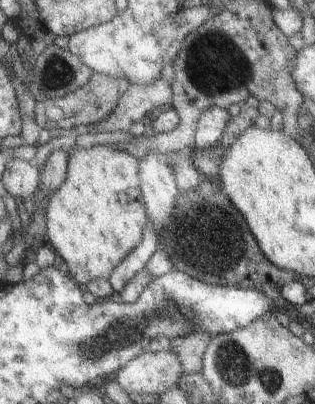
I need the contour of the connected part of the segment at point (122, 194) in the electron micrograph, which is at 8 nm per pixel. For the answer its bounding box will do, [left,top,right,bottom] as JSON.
[47,144,149,287]

